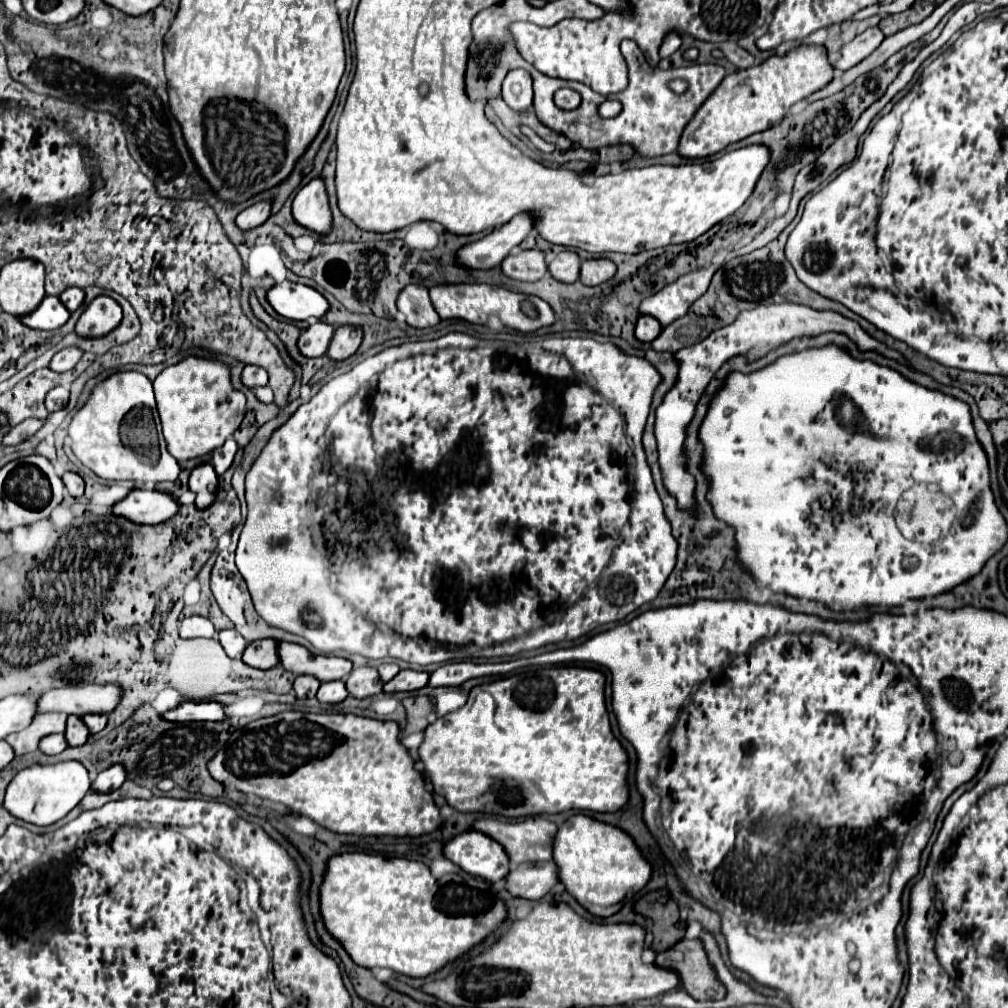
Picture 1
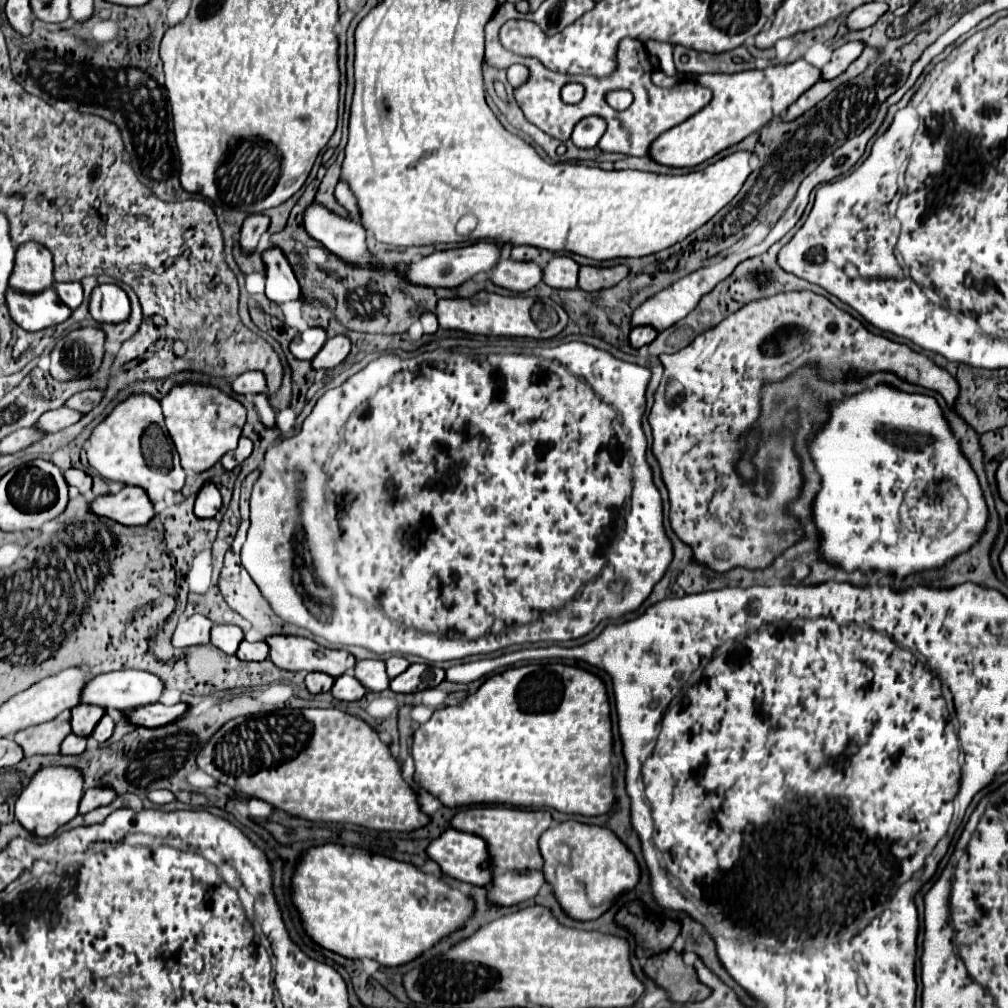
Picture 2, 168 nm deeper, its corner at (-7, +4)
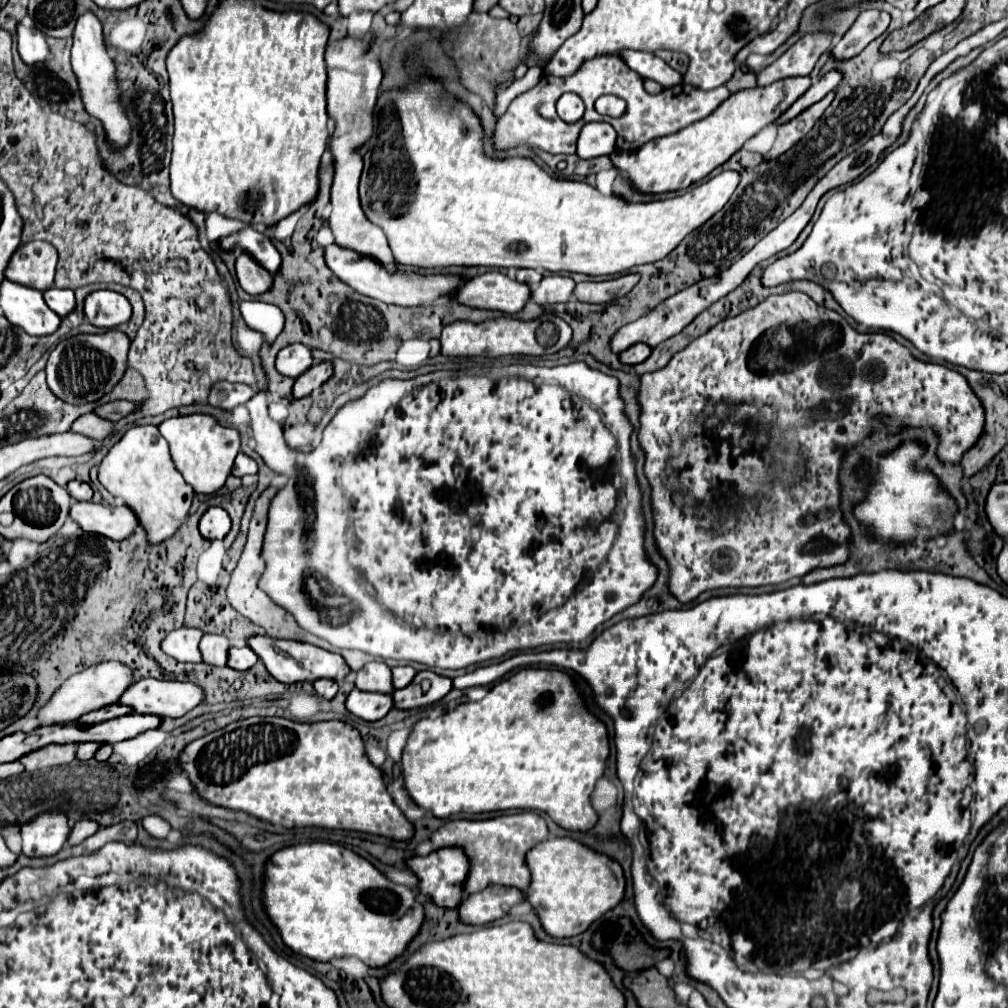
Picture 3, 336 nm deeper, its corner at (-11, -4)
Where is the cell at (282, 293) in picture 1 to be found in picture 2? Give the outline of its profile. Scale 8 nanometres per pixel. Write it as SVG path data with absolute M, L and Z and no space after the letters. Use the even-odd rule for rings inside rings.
M268 246L262 252L264 270L266 270L266 296L274 304L300 300L298 280L278 246Z

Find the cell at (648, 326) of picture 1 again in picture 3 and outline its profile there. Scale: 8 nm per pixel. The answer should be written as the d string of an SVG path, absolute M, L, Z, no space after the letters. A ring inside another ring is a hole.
M634 344L634 346L630 346L628 350L624 350L620 354L620 360L624 364L632 364L634 366L638 362L644 362L650 356L650 352L652 352L652 348L648 348L646 344Z

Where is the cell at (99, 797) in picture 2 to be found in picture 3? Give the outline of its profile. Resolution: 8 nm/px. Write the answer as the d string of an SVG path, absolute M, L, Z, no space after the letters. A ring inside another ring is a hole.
M82 818L80 822L74 824L72 832L70 832L70 838L68 838L68 844L80 844L84 838L88 838L92 832L96 832L100 828L98 822L92 822L88 818Z

